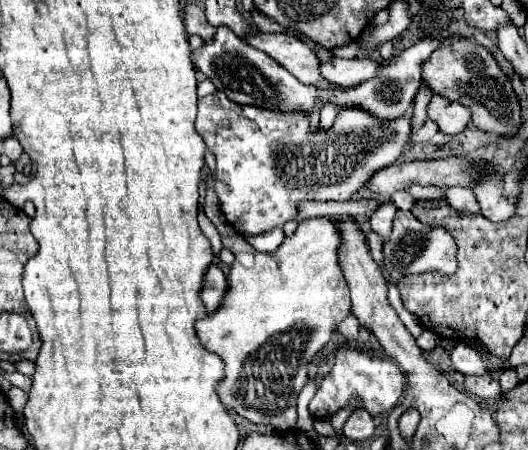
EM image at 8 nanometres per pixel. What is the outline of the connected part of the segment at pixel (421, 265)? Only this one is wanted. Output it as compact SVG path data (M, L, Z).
M397 211L391 237L383 245L383 263L385 263L385 269L389 273L389 303L397 311L399 319L403 321L403 325L409 329L409 333L413 337L419 337L423 333L423 325L419 323L419 319L415 319L415 315L411 315L403 307L401 297L397 293L399 279L409 275L409 273L427 273L427 271L441 271L445 275L453 275L457 269L455 255L457 255L455 239L443 227L423 225L423 223L419 223L419 219L411 211Z

